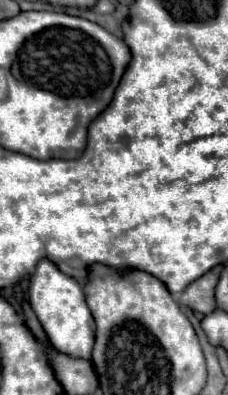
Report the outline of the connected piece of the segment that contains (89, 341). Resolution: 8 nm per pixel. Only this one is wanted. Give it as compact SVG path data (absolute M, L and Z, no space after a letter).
M40 260L28 282L28 300L52 346L72 358L90 358L94 344L94 322L86 306L82 286L76 278L60 272L50 260Z

